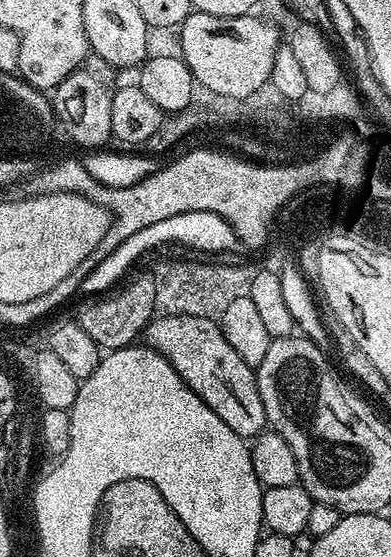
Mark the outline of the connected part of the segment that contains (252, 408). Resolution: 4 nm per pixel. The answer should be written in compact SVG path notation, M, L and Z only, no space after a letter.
M162 315L147 324L146 346L168 359L181 381L185 381L185 385L189 385L189 389L193 389L193 393L197 393L197 397L201 397L201 401L205 401L205 405L209 405L209 409L213 409L213 413L217 413L217 417L221 417L221 421L225 421L225 425L233 429L233 433L237 433L245 441L254 440L255 436L262 435L268 422L256 372L249 365L245 365L245 361L241 361L233 345L225 341L225 333L218 322L214 318L206 319L203 315Z

